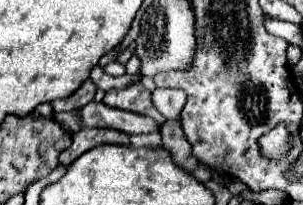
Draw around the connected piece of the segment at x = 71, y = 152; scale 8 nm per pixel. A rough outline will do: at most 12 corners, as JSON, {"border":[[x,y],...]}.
{"border":[[79,130],[61,152],[69,166],[83,152],[101,144],[127,146],[129,136],[117,130]]}

